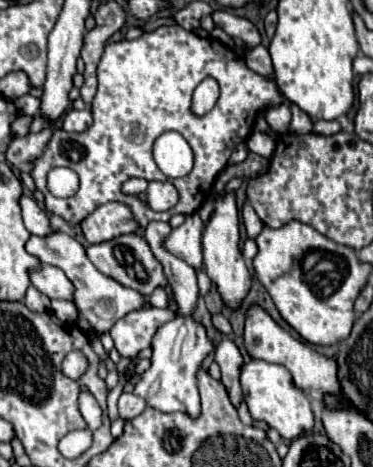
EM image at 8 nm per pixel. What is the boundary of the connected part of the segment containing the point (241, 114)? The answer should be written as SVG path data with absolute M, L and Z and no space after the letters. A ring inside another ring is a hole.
M165 24L155 32L143 34L131 42L121 40L107 44L97 66L97 78L99 88L91 104L91 112L95 112L91 128L81 134L55 130L47 150L39 160L35 160L31 176L37 188L43 192L49 212L65 218L71 224L79 224L103 202L117 200L131 206L141 224L139 236L143 236L145 226L151 220L167 222L175 214L197 212L203 200L209 196L215 176L227 166L235 146L249 138L257 114L267 108L277 108L283 102L275 78L253 72L243 58L239 58L219 40L199 38L179 24ZM207 76L213 76L219 82L221 96L213 110L197 116L191 110L191 96L197 84ZM165 130L183 134L195 154L195 166L185 178L169 180L179 192L177 206L167 212L155 212L139 196L125 196L121 186L129 178L167 180L151 154L155 138ZM55 166L67 166L77 172L81 186L75 196L55 198L47 190L47 172Z

